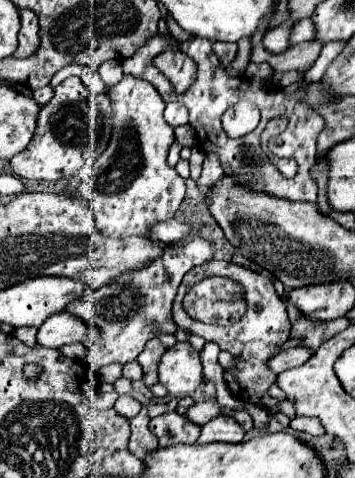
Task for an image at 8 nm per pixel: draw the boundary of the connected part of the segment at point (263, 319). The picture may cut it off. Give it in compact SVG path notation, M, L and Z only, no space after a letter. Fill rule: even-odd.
M211 260L207 264L201 264L199 268L193 268L193 270L189 270L189 274L185 274L185 278L183 278L183 282L181 282L179 290L177 290L177 296L173 300L173 320L185 332L197 334L197 336L205 338L207 342L217 342L221 350L227 350L227 352L231 352L235 356L235 360L237 360L235 366L225 370L225 382L227 382L227 386L229 386L229 390L231 390L233 396L237 396L241 400L245 398L251 404L267 408L267 412L271 416L275 416L279 412L279 408L277 408L279 400L269 394L269 388L277 382L277 374L273 370L269 370L267 362L289 340L291 322L287 318L287 306L285 306L283 298L277 296L277 292L273 288L273 280L270 276L251 272L247 268L241 268L241 266L237 266L233 262L225 262L225 260ZM209 276L223 276L223 278L231 278L231 280L235 280L235 282L241 284L241 288L243 288L243 300L247 302L247 312L243 314L243 318L237 324L227 326L227 328L225 326L213 326L213 324L203 324L203 322L191 320L185 314L185 310L181 306L181 300L183 300L185 292L193 284L197 284L197 282L209 278Z

